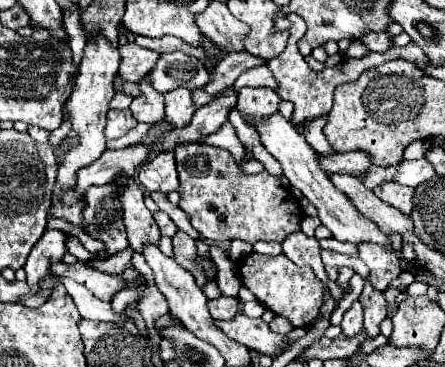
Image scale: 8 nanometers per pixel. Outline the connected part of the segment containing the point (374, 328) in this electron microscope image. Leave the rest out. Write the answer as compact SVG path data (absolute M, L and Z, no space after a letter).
M368 281L362 289L362 295L358 299L364 305L364 331L368 333L368 339L378 337L380 321L386 319L386 301L384 293L376 291Z

